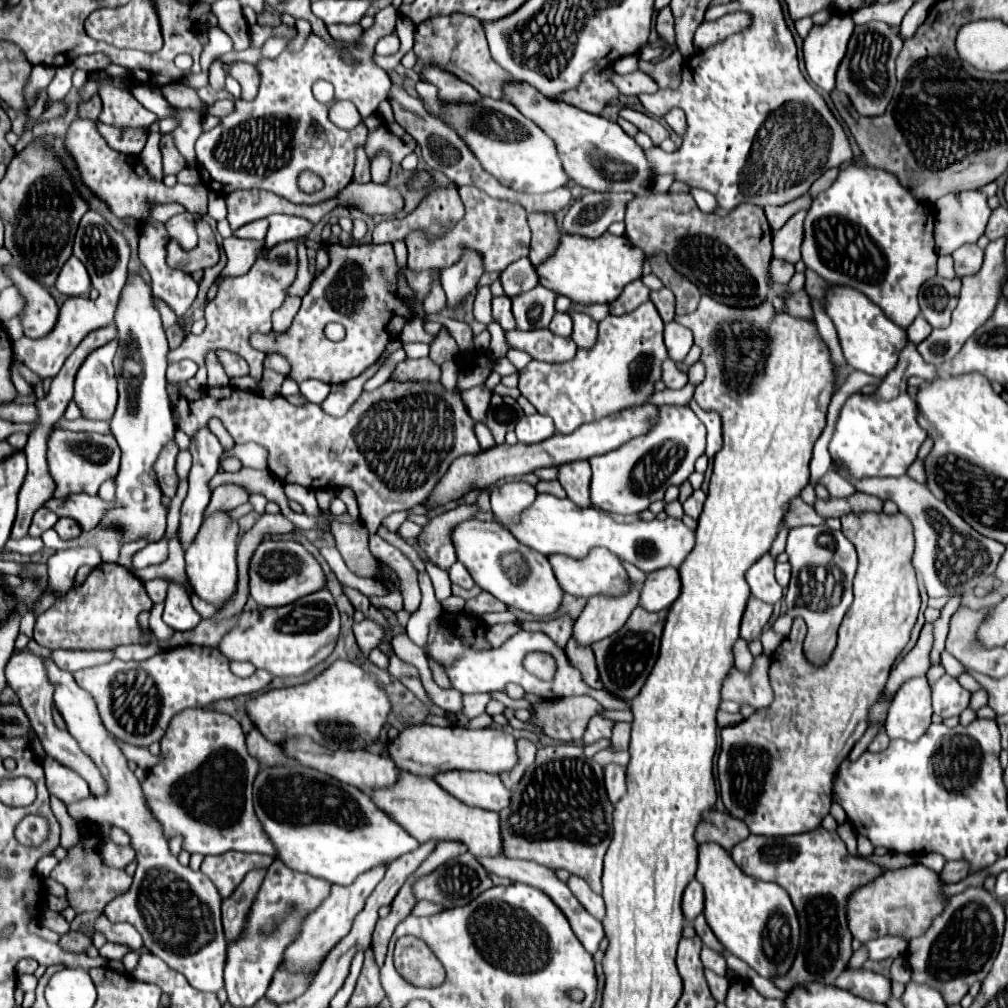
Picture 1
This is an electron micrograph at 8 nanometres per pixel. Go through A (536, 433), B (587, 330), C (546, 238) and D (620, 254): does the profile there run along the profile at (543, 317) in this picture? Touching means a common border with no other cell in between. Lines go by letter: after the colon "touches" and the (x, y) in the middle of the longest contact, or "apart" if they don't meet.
A: apart
B: apart
C: apart
D: touches (548, 288)

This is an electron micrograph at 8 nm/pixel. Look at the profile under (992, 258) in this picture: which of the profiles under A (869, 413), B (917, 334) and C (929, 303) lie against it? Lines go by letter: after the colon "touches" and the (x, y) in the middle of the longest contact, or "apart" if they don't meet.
A: touches (924, 360)
B: touches (925, 337)
C: touches (953, 309)

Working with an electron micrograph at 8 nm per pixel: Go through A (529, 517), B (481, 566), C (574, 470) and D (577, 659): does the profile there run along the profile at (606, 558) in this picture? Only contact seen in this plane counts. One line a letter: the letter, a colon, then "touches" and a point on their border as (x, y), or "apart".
A: touches (587, 553)
B: touches (554, 574)
C: apart
D: apart

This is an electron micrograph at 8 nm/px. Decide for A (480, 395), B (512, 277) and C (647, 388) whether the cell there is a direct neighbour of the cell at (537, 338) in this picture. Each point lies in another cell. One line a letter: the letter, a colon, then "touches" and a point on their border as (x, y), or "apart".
A: apart
B: apart
C: touches (556, 362)

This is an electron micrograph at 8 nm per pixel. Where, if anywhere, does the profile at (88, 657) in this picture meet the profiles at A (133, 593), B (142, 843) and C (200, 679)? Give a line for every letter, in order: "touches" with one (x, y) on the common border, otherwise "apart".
A: touches (82, 649)
B: touches (61, 668)
C: touches (93, 666)

